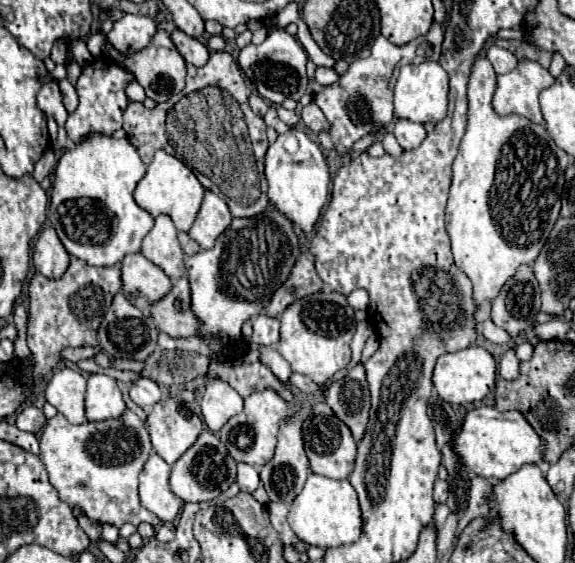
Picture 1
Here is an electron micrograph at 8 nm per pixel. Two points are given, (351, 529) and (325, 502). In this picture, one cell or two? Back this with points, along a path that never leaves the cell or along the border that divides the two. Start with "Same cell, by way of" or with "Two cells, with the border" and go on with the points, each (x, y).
Same cell, by way of (333, 518)

